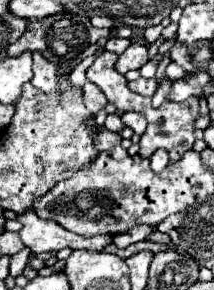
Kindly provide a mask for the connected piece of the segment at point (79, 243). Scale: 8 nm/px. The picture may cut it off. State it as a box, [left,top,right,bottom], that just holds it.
[16,208,112,252]

